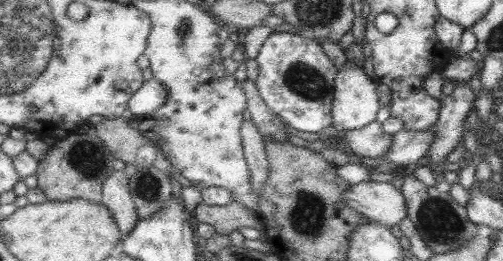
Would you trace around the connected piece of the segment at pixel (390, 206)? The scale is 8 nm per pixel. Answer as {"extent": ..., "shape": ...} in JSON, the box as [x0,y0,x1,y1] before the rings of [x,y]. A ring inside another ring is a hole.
{"extent":[342,179,407,230],"shape":[[[370,179],[364,180],[358,184],[348,186],[348,189],[342,193],[342,200],[360,215],[367,219],[389,226],[394,230],[394,226],[403,218],[407,218],[405,211],[405,202],[401,193],[386,182],[373,182]]]}

